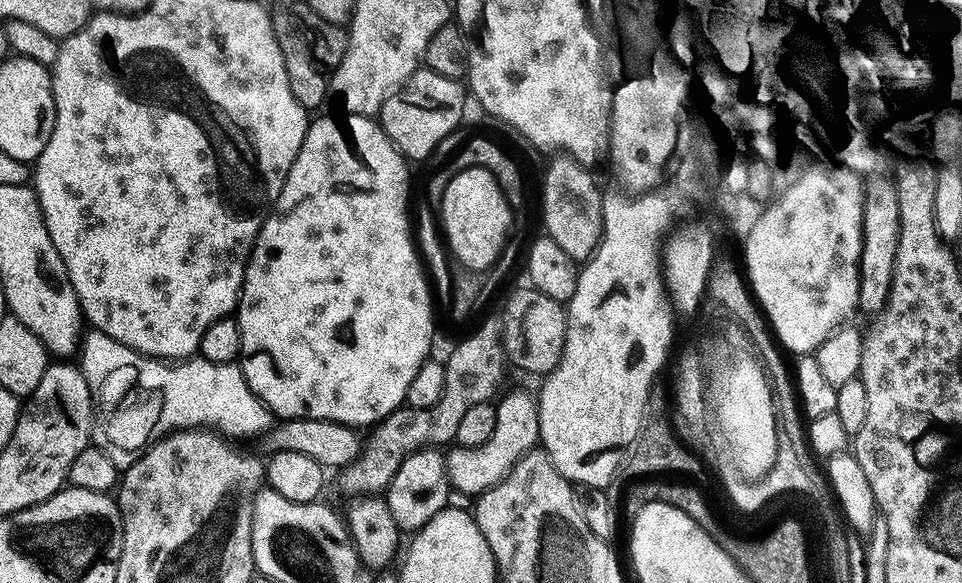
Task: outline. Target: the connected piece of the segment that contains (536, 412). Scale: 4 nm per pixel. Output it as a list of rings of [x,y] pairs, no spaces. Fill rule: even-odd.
[[[512,392],[504,401],[496,404],[494,434],[482,446],[462,448],[452,446],[444,457],[446,479],[453,489],[475,498],[487,488],[492,488],[522,459],[524,453],[533,451],[540,438],[540,409],[535,395],[528,392]]]

